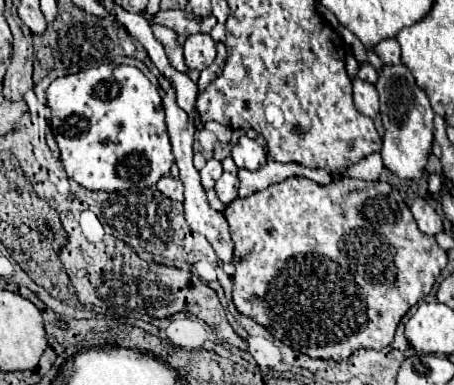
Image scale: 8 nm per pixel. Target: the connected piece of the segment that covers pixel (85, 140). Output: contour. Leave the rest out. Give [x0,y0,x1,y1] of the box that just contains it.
[47,62,175,191]

